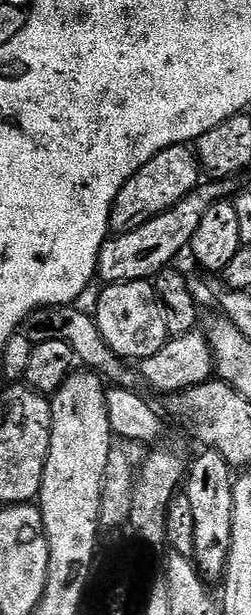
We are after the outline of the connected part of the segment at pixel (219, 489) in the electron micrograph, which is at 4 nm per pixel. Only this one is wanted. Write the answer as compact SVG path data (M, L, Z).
M211 448L201 451L187 469L187 480L183 485L183 496L191 499L191 516L195 518L195 551L192 560L197 566L197 572L206 579L224 578L225 560L227 559L227 551L231 547L231 495L233 494L233 479L235 476L234 466L227 463L227 459L223 459L223 455L219 455Z

